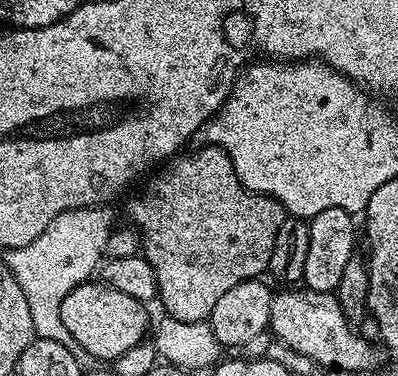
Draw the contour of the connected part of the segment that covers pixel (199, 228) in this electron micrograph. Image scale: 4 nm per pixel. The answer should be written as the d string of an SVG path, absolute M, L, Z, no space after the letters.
M212 143L204 147L181 155L186 157L178 156L165 167L170 169L162 168L162 173L147 182L145 190L129 205L128 220L140 233L143 256L155 271L159 302L168 316L183 319L183 323L208 321L215 303L231 287L260 278L268 270L276 232L287 218L285 209L274 197L251 193L243 187L224 149Z

